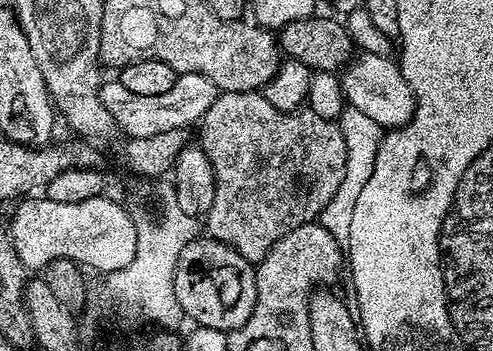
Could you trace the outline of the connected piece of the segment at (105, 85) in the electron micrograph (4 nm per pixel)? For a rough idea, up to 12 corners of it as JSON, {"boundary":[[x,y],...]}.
{"boundary":[[179,74],[166,94],[105,79],[100,100],[131,138],[195,125],[218,90]]}

